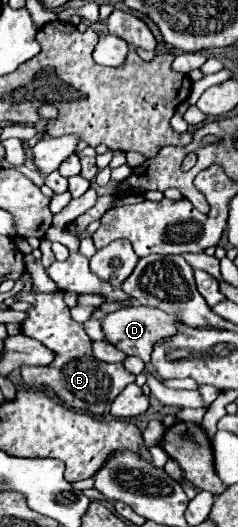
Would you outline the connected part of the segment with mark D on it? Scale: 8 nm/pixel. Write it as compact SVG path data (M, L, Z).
M154 307L118 309L114 313L108 313L102 321L102 329L108 337L108 343L114 343L114 347L124 351L126 355L138 355L144 363L150 361L150 353L152 353L156 341L176 335L178 325L180 325L180 319L176 315L162 313L160 309L154 309Z

